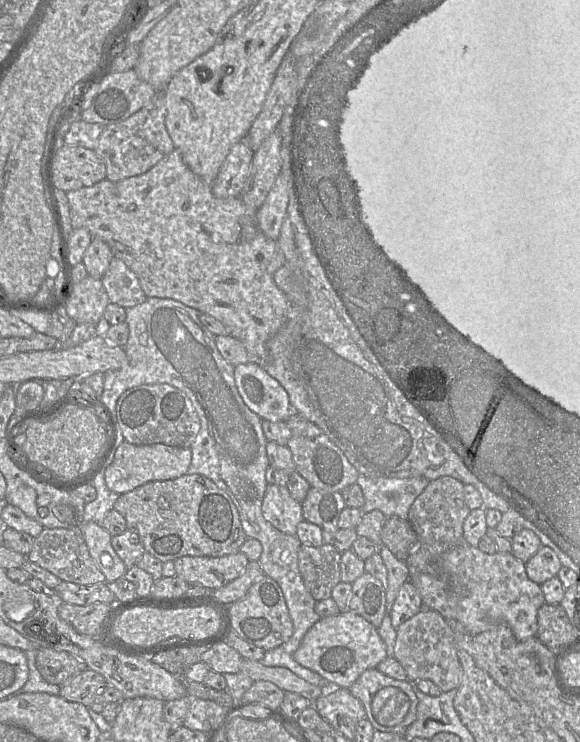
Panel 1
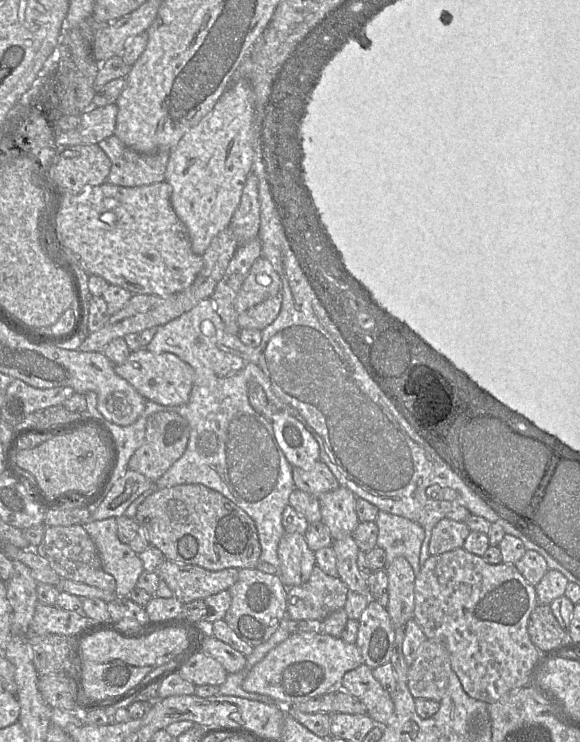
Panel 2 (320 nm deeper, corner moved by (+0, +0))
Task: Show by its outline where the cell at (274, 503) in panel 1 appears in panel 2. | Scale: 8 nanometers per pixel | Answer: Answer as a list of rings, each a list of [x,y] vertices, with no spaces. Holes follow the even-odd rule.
[[[285,533],[278,544],[279,577],[288,589],[298,586],[308,581],[313,567],[316,565],[314,552],[308,547],[305,536],[303,534]]]

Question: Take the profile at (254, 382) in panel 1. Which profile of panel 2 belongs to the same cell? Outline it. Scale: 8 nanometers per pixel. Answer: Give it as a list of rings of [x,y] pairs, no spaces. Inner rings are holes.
[[[284,410],[272,417],[276,441],[292,467],[310,468],[320,460],[319,444],[305,426]]]

